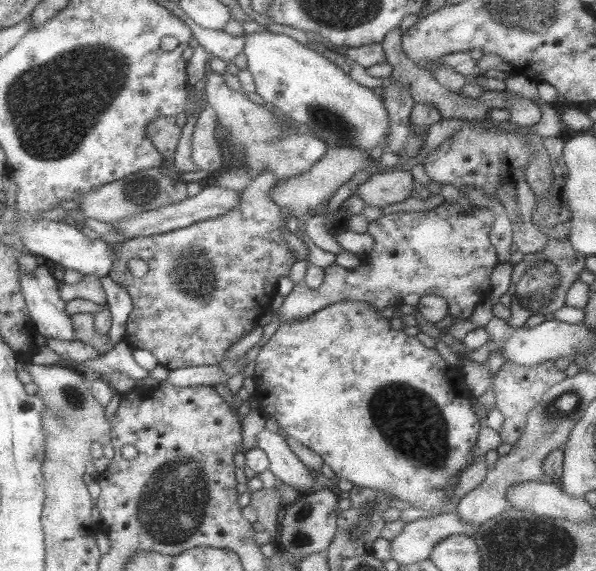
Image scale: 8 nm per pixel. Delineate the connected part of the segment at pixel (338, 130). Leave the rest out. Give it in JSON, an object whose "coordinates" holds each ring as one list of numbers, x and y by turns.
{"coordinates":[[269,30,256,32,253,34,247,34,247,46,245,49,245,54,249,57,249,68,250,71,254,72,256,81,257,81,257,93,265,100,265,103,270,106,277,107,278,110,284,112,289,118,292,118,295,122,307,125,311,130,311,134,325,140,329,146,333,145,347,145,359,147,360,149,366,150,369,155,370,152,378,146,380,143,385,144,385,137,388,133,388,112,386,111,384,100,380,99,372,89,358,84,356,80,351,78,348,73,344,72,341,68,336,66,333,62,328,60,328,58,322,56,320,52,308,48,308,45,298,42,292,37,282,34,282,33,273,33]]}

